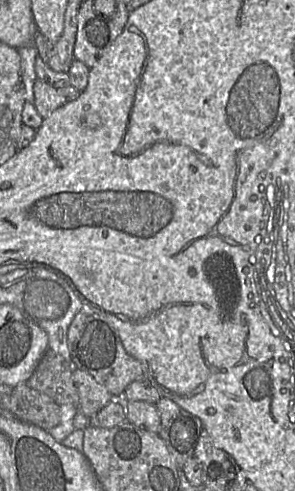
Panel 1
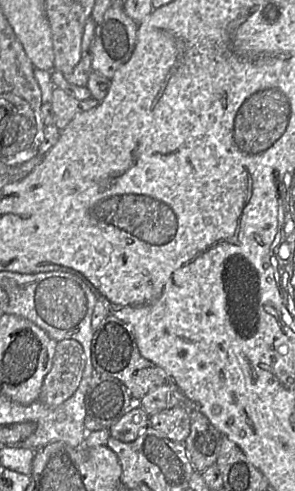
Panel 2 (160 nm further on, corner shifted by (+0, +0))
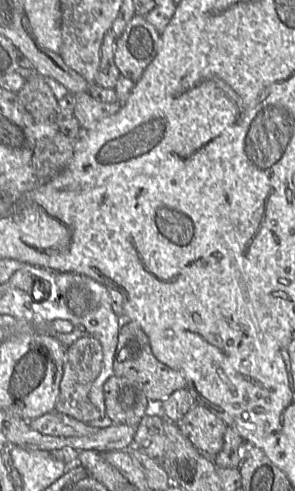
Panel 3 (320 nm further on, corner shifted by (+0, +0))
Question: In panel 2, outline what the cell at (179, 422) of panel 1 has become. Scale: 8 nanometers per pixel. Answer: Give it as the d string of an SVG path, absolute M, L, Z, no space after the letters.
M190 410L190 432L184 447L196 472L216 464L223 435L209 419L197 410Z

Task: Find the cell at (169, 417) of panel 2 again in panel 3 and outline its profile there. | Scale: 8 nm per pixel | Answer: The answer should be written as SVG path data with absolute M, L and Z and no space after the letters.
M196 404L176 425L202 454L214 458L222 449L227 425L207 407Z

